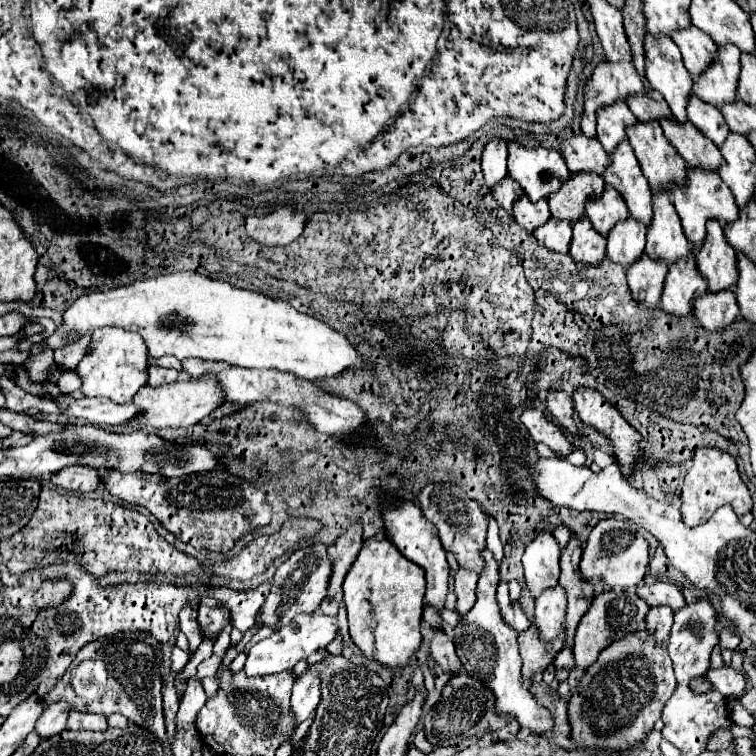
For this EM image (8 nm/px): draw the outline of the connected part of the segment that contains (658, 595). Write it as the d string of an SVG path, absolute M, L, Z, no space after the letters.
M641 581L637 585L635 593L639 597L643 597L647 601L647 605L665 603L665 605L671 605L673 611L679 611L685 605L683 593L677 589L677 585L667 583L667 581L657 581L657 583L651 583L651 585L647 585L645 581Z

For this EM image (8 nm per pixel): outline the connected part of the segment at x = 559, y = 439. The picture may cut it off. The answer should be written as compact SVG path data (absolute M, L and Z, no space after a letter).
M525 407L519 415L519 421L525 425L525 429L529 431L529 435L533 437L533 441L537 443L545 443L551 451L555 451L561 459L565 459L569 453L573 453L577 447L567 439L567 435L563 433L561 427L557 427L553 421L549 421L543 411L539 411L537 407Z

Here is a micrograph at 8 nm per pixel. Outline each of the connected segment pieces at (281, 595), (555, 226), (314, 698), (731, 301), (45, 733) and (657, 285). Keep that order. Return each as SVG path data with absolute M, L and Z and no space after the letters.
M309 543L309 545L303 545L297 551L293 551L287 557L287 561L283 561L277 567L275 577L271 579L271 593L267 595L267 599L261 607L261 611L263 611L261 621L277 631L283 625L287 625L287 621L291 621L291 617L295 617L297 613L315 611L327 595L331 573L333 573L331 559L329 559L327 547L323 543Z
M551 217L547 223L537 227L533 235L543 247L557 253L567 253L569 243L571 243L571 223Z
M307 669L303 675L297 677L297 681L293 685L293 695L291 695L291 711L295 713L295 721L301 723L309 715L313 715L313 711L321 699L319 685L321 685L319 671Z
M723 289L717 293L705 291L695 299L695 311L699 323L709 331L719 331L731 327L739 315L739 305L733 289Z
M57 701L57 703L47 705L41 719L35 725L35 731L41 735L41 739L47 739L51 735L65 731L69 711L71 711L71 705L67 701Z
M647 253L631 263L627 267L627 281L635 301L639 301L647 309L657 309L665 275L667 263L663 259L653 259Z

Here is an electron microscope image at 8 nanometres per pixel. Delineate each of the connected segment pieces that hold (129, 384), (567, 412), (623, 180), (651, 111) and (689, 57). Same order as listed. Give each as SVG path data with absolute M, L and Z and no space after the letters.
M103 327L93 331L91 353L81 359L77 365L79 375L83 379L83 393L87 397L109 397L113 401L131 401L135 393L147 383L147 347L137 333L119 329L119 327Z
M549 389L547 395L547 411L553 415L553 419L565 427L571 433L579 433L575 421L573 421L573 405L571 405L571 395L567 395L565 391L557 391L557 389Z
M621 141L611 153L611 165L601 175L605 185L617 189L629 209L629 215L637 221L649 225L653 217L651 209L651 187L645 175L639 169L639 161L629 145L629 141Z
M643 89L637 95L625 97L625 103L639 121L653 121L659 117L671 117L671 111L667 109L663 95L655 89Z
M695 25L673 31L671 39L679 47L685 69L691 73L691 77L697 77L699 73L703 73L703 69L707 69L711 59L717 55L715 41L711 41L711 37L707 37L707 33L703 33Z

